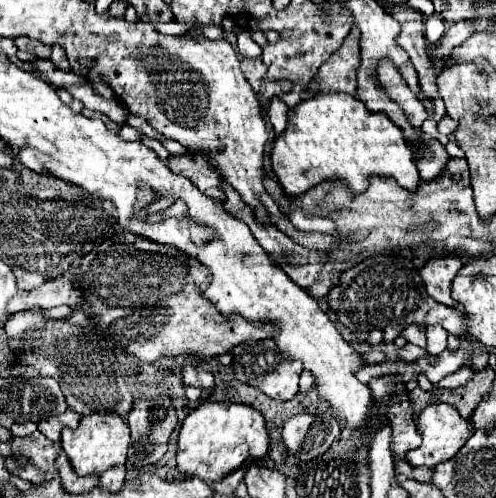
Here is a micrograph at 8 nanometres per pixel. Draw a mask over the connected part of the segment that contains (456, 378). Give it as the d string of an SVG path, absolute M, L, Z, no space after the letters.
M463 367L457 372L444 377L437 386L440 388L454 389L457 388L458 385L464 385L464 381L470 379L474 374L474 371L469 368L470 367Z

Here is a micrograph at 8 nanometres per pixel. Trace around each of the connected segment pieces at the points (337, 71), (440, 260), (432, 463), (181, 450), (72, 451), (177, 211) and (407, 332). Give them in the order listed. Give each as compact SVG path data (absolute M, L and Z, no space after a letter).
M356 29L344 39L342 47L320 67L316 79L310 83L312 93L344 91L356 95L356 70L360 65L360 33Z
M434 257L432 261L426 261L420 269L420 277L424 281L424 287L428 289L428 295L448 307L456 307L458 303L450 297L452 279L456 277L458 269L462 267L462 261L458 257Z
M432 403L426 405L420 415L418 415L418 429L422 435L422 445L414 451L408 453L408 463L412 467L436 467L442 461L452 459L458 449L464 445L464 441L468 441L468 437L472 437L472 423L468 419L462 419L456 409L452 409L452 405L448 403Z
M206 401L192 409L182 421L178 433L178 469L186 477L200 477L204 481L220 481L230 471L240 469L254 459L266 457L268 431L258 409L244 403L214 403Z
M92 413L92 417L80 417L80 423L76 429L64 427L60 443L78 475L82 477L84 475L102 475L106 469L126 463L130 433L128 433L126 421L120 415Z
M176 201L172 207L168 207L164 211L158 211L154 215L148 215L148 219L150 221L160 221L162 217L182 217L182 215L186 215L186 205L184 205L184 201Z
M408 325L408 327L402 331L402 335L404 335L410 343L414 343L414 345L418 345L418 347L426 347L426 327L424 327L424 325Z

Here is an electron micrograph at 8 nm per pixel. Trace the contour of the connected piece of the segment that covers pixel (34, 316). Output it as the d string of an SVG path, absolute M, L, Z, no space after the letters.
M24 311L16 313L7 321L4 329L9 337L22 337L30 328L42 328L44 326L44 317L41 311Z

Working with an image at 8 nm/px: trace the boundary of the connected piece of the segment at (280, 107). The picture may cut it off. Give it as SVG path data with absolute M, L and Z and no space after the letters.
M274 97L272 101L270 101L270 107L268 107L268 119L270 119L270 123L272 123L272 127L274 127L274 131L280 135L280 133L284 133L284 129L286 129L286 111L288 111L288 105L280 99L280 97Z

